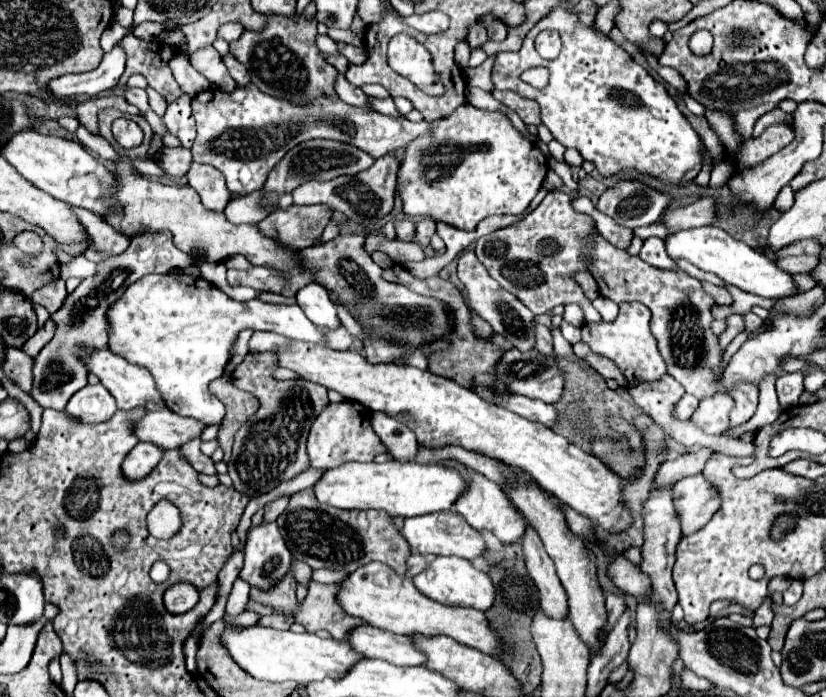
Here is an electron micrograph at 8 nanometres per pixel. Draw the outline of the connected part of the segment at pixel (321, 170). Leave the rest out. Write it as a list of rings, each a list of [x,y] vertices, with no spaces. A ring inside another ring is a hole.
[[[308,140],[300,146],[292,148],[268,174],[268,180],[264,184],[266,188],[266,202],[270,202],[274,208],[278,206],[278,196],[282,192],[294,190],[298,184],[304,184],[306,180],[332,180],[340,174],[358,174],[374,164],[374,158],[370,154],[364,154],[364,150],[356,146],[348,146],[346,142],[336,140]]]

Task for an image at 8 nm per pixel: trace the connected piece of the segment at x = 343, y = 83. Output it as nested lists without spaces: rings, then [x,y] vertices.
[[[338,74],[338,78],[336,78],[336,94],[346,104],[352,104],[352,106],[368,106],[366,104],[366,98],[368,96],[358,86],[348,84],[348,80],[342,74]]]

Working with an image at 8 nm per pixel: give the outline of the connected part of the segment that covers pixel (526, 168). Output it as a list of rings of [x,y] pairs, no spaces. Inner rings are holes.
[[[472,104],[460,106],[448,118],[440,118],[430,124],[428,134],[414,138],[404,148],[404,158],[398,166],[396,190],[402,198],[404,214],[408,216],[432,216],[436,222],[446,222],[460,230],[474,230],[486,216],[520,214],[526,204],[534,200],[548,172],[546,156],[534,146],[530,138],[518,132],[510,118],[496,110],[480,110]]]

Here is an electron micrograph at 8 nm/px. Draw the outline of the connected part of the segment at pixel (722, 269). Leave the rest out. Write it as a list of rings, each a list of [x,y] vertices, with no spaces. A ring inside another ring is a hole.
[[[700,226],[700,228],[676,232],[666,238],[666,250],[672,260],[686,258],[700,270],[712,272],[712,274],[720,276],[724,282],[738,286],[744,292],[762,296],[762,298],[780,300],[780,298],[796,296],[800,292],[798,284],[794,282],[794,276],[790,272],[778,268],[778,264],[774,260],[766,258],[764,254],[758,254],[748,244],[734,240],[730,234],[726,234],[722,228],[716,228],[716,226]]]

